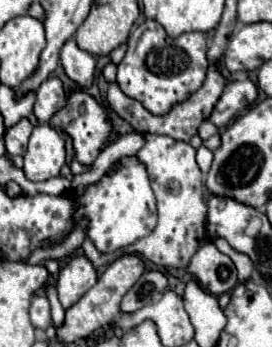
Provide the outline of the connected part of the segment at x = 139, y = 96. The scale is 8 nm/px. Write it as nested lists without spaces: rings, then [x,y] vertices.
[[[147,19],[129,37],[129,49],[117,65],[117,83],[125,95],[137,99],[147,111],[163,115],[173,103],[181,103],[189,91],[197,91],[205,81],[205,51],[205,33],[183,33],[171,39],[159,23]]]

